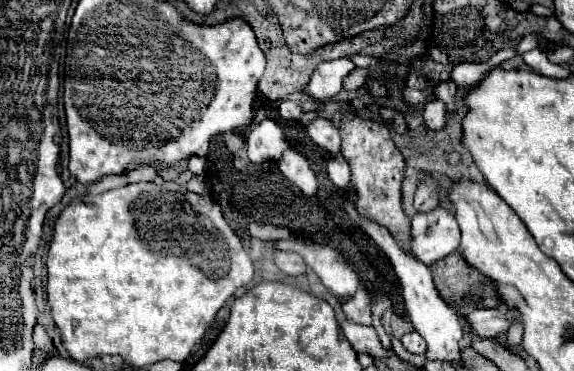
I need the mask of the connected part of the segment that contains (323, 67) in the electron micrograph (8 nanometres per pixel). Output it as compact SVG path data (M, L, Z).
M341 57L335 61L319 63L307 83L307 95L315 103L325 103L333 99L343 89L343 79L349 75L357 65L349 57Z

